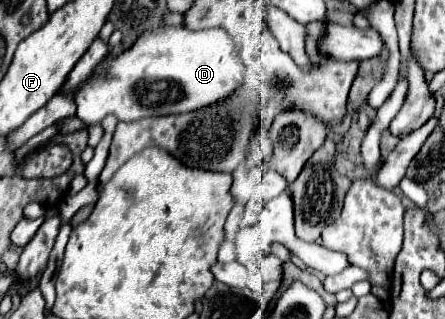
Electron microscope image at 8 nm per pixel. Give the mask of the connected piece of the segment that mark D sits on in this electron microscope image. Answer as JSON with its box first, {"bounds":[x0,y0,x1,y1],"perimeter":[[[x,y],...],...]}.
{"bounds":[75,27,243,125],"perimeter":[[[163,27],[163,31],[143,33],[135,45],[121,55],[105,57],[95,69],[91,83],[83,83],[75,95],[77,117],[85,125],[97,125],[105,115],[113,113],[119,121],[137,121],[155,115],[179,115],[195,111],[231,97],[243,85],[243,63],[237,57],[233,39],[223,29],[203,29],[189,31],[187,27]]]}

